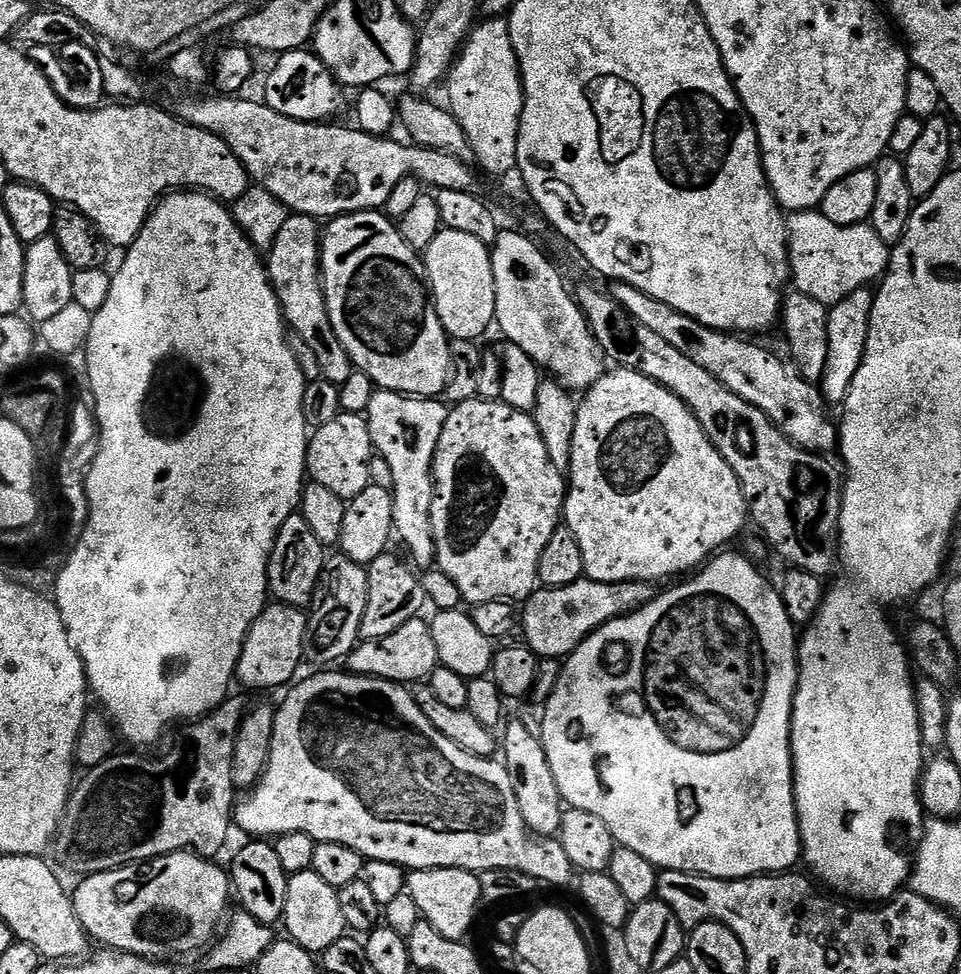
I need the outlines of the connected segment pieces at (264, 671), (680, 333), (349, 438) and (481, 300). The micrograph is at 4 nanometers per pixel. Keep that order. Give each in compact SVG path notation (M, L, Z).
M272 602L265 607L264 612L250 626L244 639L242 654L238 658L235 679L240 680L248 688L280 688L293 683L296 671L304 660L304 641L308 635L308 616L301 609L292 607L291 604Z
M614 280L607 285L606 290L630 314L630 318L642 322L642 326L650 326L650 330L654 330L654 334L659 334L665 342L670 342L670 346L675 346L679 352L686 354L686 358L690 358L690 362L695 362L697 366L702 366L702 370L714 374L714 378L718 378L718 382L723 388L729 388L731 392L738 394L738 398L746 398L746 402L758 406L758 410L762 410L762 414L766 414L770 418L770 422L774 422L774 426L778 426L778 430L782 430L782 434L786 434L786 438L792 443L797 444L806 452L817 454L829 454L828 452L837 451L840 443L837 421L835 419L832 421L828 417L827 410L829 411L829 409L826 407L824 397L820 395L819 387L814 386L811 379L801 376L795 367L789 366L787 363L784 365L774 353L767 352L766 349L759 348L756 344L751 344L748 341L751 339L741 338L731 332L717 332L715 328L708 328L702 322L674 310L674 306L670 306L666 302L658 302L658 298L650 298L650 294L638 290L638 286L630 286L621 280Z
M341 411L334 422L315 429L308 442L307 475L311 483L326 486L326 490L338 494L344 501L353 500L371 484L370 462L374 455L368 421L363 415Z
M444 228L434 242L430 242L422 259L428 269L430 295L445 332L452 340L479 341L479 336L488 327L493 327L496 318L494 270L489 245L478 242L478 238L470 238L470 234Z

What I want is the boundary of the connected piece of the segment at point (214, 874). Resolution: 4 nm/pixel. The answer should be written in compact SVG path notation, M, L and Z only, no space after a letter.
M191 850L171 852L165 856L156 856L153 860L126 864L122 868L83 877L77 884L80 885L76 889L73 887L70 895L76 917L85 933L95 943L97 940L100 943L97 945L103 946L105 949L129 952L135 956L172 958L168 956L184 956L187 952L194 951L195 948L203 949L213 943L214 937L229 911L229 873L225 869L223 872L216 862L197 856Z

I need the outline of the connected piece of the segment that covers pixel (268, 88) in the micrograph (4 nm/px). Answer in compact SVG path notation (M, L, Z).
M296 46L291 50L281 51L280 54L276 65L269 70L268 77L264 80L263 103L268 104L270 110L278 110L278 114L286 114L286 118L309 122L331 121L335 117L332 115L340 108L340 81L320 61L315 51L303 52L300 46Z

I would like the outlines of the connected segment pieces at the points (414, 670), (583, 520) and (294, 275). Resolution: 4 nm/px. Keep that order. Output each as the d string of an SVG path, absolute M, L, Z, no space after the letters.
M424 618L406 622L406 626L398 626L398 630L394 630L394 634L386 634L386 638L360 640L346 657L347 671L355 676L373 676L405 686L427 681L439 664L432 626Z
M613 367L605 371L604 375L597 378L592 383L592 387L583 393L579 405L578 427L574 429L574 446L566 473L562 520L574 534L574 538L578 538L578 546L582 546L584 576L587 579L598 582L630 582L631 580L657 582L656 580L668 580L671 576L683 577L699 569L713 554L731 545L728 543L743 530L744 523L746 525L749 523L748 503L742 494L742 486L734 470L730 470L726 458L722 458L722 454L710 443L702 426L694 418L694 414L668 388L663 388L658 382L646 378L641 372Z
M289 214L286 222L282 225L282 230L278 230L278 238L274 238L274 246L266 254L266 267L272 288L276 292L276 297L284 313L287 327L291 331L297 332L310 346L310 351L314 353L314 358L318 360L321 377L332 384L342 385L346 382L346 378L350 378L354 365L351 358L346 354L346 346L342 346L338 334L334 334L334 326L330 322L330 314L324 297L322 273L320 271L322 228L321 225L316 224L319 223L315 216Z

